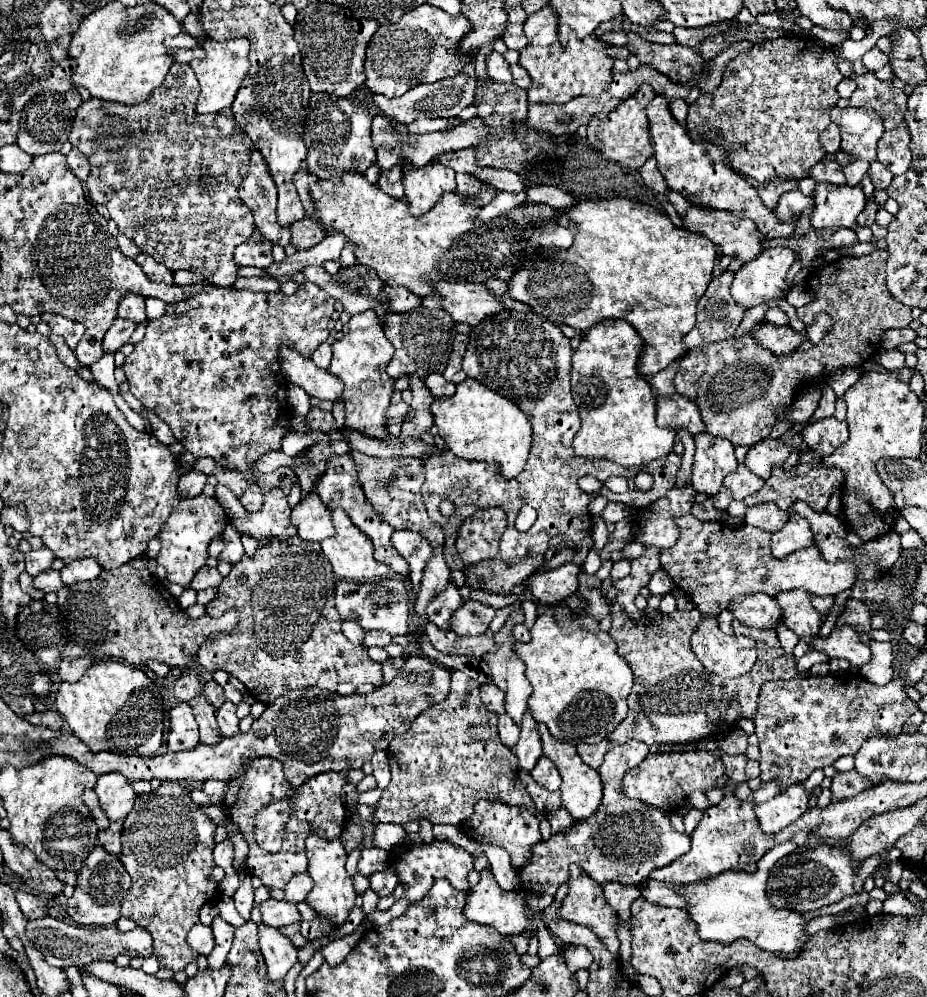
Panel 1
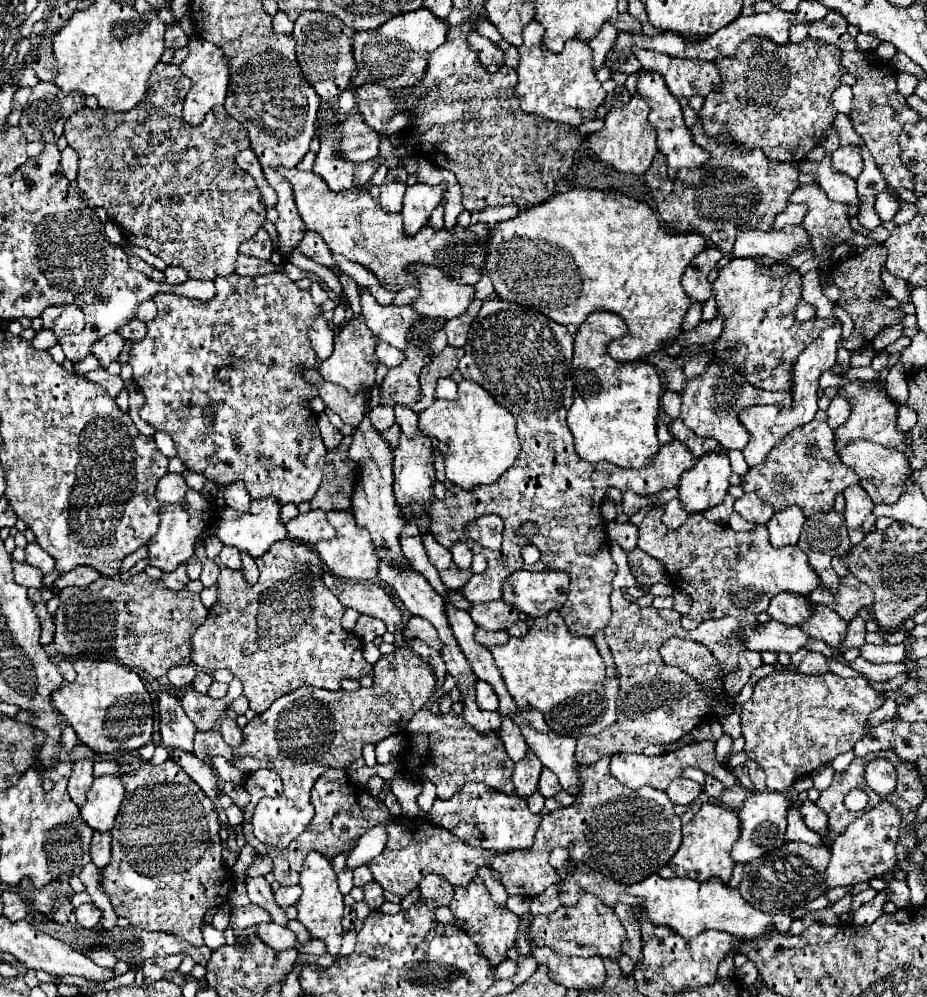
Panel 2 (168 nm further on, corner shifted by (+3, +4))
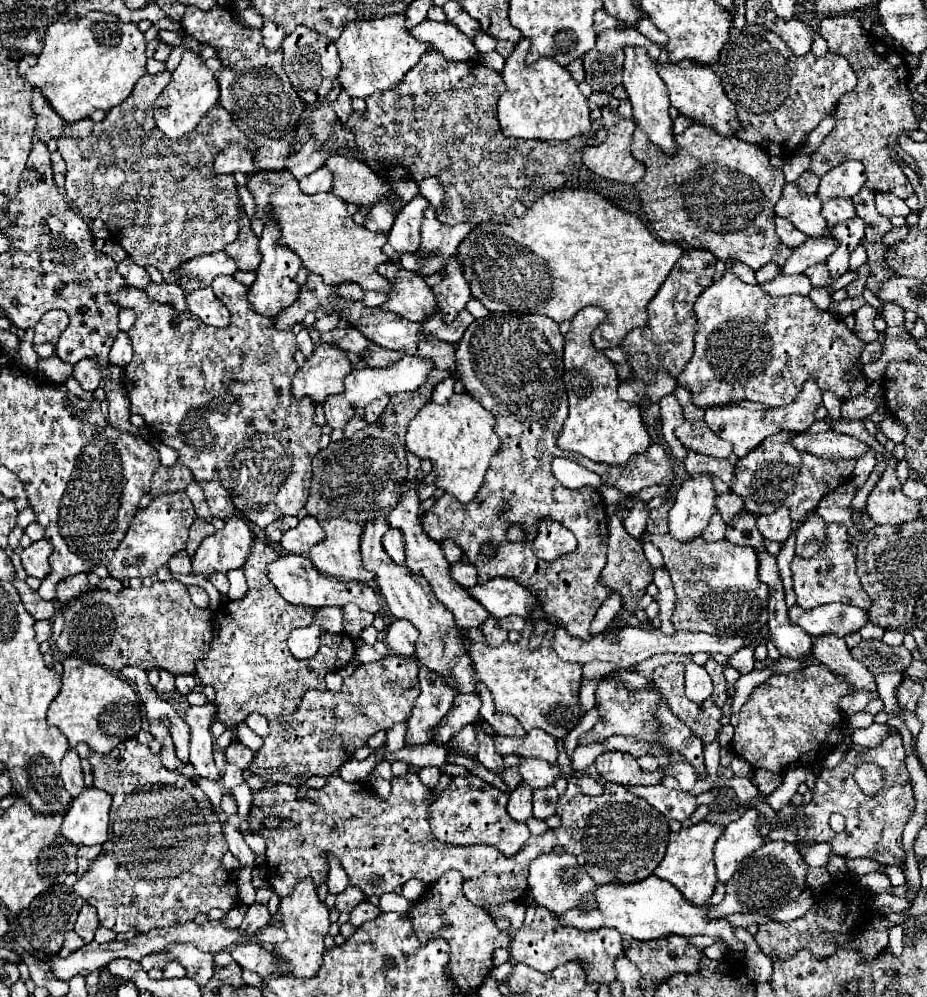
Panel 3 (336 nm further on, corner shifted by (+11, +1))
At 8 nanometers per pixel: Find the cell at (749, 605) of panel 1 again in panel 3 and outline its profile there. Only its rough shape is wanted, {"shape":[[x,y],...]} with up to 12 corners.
{"shape":[[847,604],[789,608],[809,636],[859,630],[867,612]]}

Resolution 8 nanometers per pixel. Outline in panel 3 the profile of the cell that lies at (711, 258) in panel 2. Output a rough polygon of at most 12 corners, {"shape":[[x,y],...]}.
{"shape":[[687,248],[621,348],[627,402],[659,402],[693,354],[715,258]]}

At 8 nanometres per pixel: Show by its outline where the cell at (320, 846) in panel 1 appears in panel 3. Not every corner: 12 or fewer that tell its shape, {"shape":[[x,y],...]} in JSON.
{"shape":[[303,878],[279,910],[287,940],[275,946],[289,972],[323,966],[329,908]]}

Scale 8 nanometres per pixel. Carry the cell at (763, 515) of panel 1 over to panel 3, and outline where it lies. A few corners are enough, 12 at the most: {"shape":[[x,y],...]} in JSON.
{"shape":[[719,494],[717,512],[729,524],[741,510],[743,498],[733,494]]}

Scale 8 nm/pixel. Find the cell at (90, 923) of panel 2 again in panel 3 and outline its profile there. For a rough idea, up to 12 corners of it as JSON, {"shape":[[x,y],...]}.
{"shape":[[83,906],[75,932],[91,942],[99,926],[97,912]]}

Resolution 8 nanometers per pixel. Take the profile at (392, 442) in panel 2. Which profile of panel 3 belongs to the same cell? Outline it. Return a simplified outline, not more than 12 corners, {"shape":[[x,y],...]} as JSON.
{"shape":[[449,370],[313,458],[307,512],[363,524],[407,476],[405,434]]}

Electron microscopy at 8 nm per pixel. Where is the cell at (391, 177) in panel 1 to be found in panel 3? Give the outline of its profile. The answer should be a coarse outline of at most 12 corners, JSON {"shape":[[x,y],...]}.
{"shape":[[375,202],[367,214],[365,228],[389,232],[395,210],[389,202]]}

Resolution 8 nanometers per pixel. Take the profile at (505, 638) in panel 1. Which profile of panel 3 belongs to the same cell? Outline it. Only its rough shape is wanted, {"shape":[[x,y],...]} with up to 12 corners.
{"shape":[[543,730],[525,738],[497,736],[501,756],[535,756],[557,764],[557,738]]}

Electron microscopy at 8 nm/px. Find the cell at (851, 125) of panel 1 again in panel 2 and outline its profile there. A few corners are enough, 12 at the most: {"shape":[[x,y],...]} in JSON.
{"shape":[[841,147],[831,165],[857,179],[863,171],[859,147]]}

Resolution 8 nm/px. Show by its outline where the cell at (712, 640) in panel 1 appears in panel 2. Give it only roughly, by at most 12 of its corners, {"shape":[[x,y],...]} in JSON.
{"shape":[[663,507],[639,549],[693,599],[685,629],[727,615],[757,623],[777,593],[819,575],[763,525],[739,533],[703,515],[671,531]]}

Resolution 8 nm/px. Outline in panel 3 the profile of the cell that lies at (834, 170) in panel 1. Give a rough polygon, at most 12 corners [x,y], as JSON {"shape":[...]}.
{"shape":[[831,198],[823,202],[821,214],[833,228],[855,218],[851,198]]}

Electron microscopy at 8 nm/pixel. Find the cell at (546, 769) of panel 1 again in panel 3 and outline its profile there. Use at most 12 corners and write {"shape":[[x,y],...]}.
{"shape":[[555,786],[533,792],[533,816],[553,816],[559,794]]}

